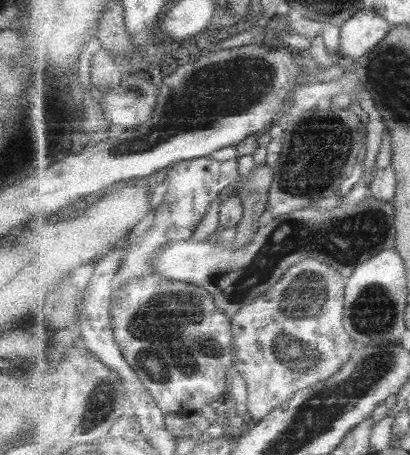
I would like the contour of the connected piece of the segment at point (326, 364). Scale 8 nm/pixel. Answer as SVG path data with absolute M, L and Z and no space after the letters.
M311 257L295 264L273 289L252 304L243 306L234 316L235 366L247 379L248 414L253 420L263 421L275 408L289 403L300 391L333 378L352 359L360 345L344 326L347 284L348 278L343 277L336 267Z

